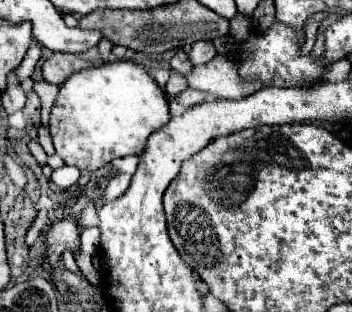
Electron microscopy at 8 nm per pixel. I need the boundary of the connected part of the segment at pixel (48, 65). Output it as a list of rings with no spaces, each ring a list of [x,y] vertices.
[[[54,52],[44,64],[42,64],[42,78],[50,84],[64,84],[70,74],[76,74],[80,70],[86,70],[90,64],[82,60],[78,54],[60,54]]]

